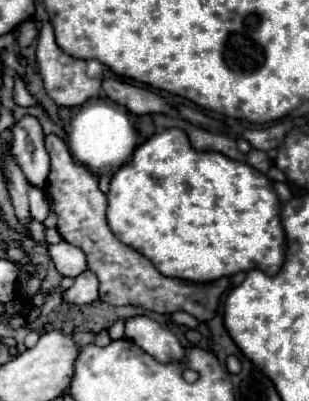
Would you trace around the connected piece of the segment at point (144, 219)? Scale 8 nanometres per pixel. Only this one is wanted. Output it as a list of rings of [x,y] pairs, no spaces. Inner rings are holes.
[[[167,129],[137,147],[133,159],[113,175],[107,201],[111,231],[125,245],[143,253],[165,277],[207,283],[251,269],[275,275],[285,261],[281,203],[273,183],[247,163],[233,161],[215,151],[195,151],[181,129]]]

